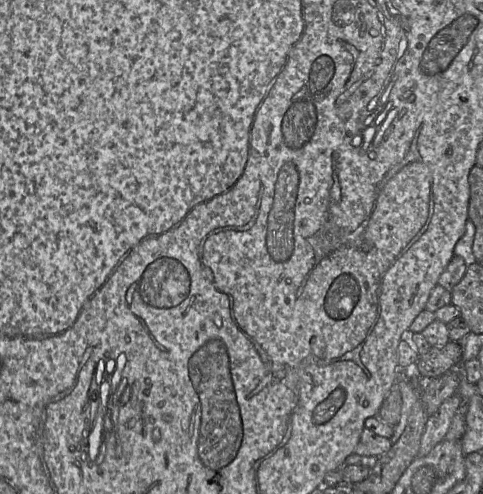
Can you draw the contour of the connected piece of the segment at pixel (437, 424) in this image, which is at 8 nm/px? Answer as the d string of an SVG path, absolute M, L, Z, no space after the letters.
M456 393L445 400L436 413L429 416L421 439L419 457L429 454L438 443L446 438L453 417L462 403L463 399Z

